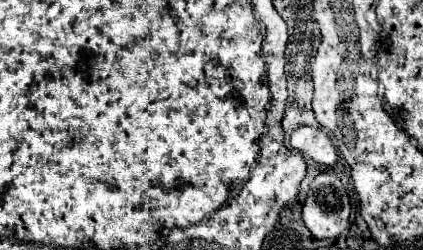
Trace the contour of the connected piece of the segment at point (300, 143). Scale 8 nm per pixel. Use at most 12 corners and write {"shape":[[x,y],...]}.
{"shape":[[299,126],[291,148],[323,166],[337,162],[337,148],[319,128]]}

